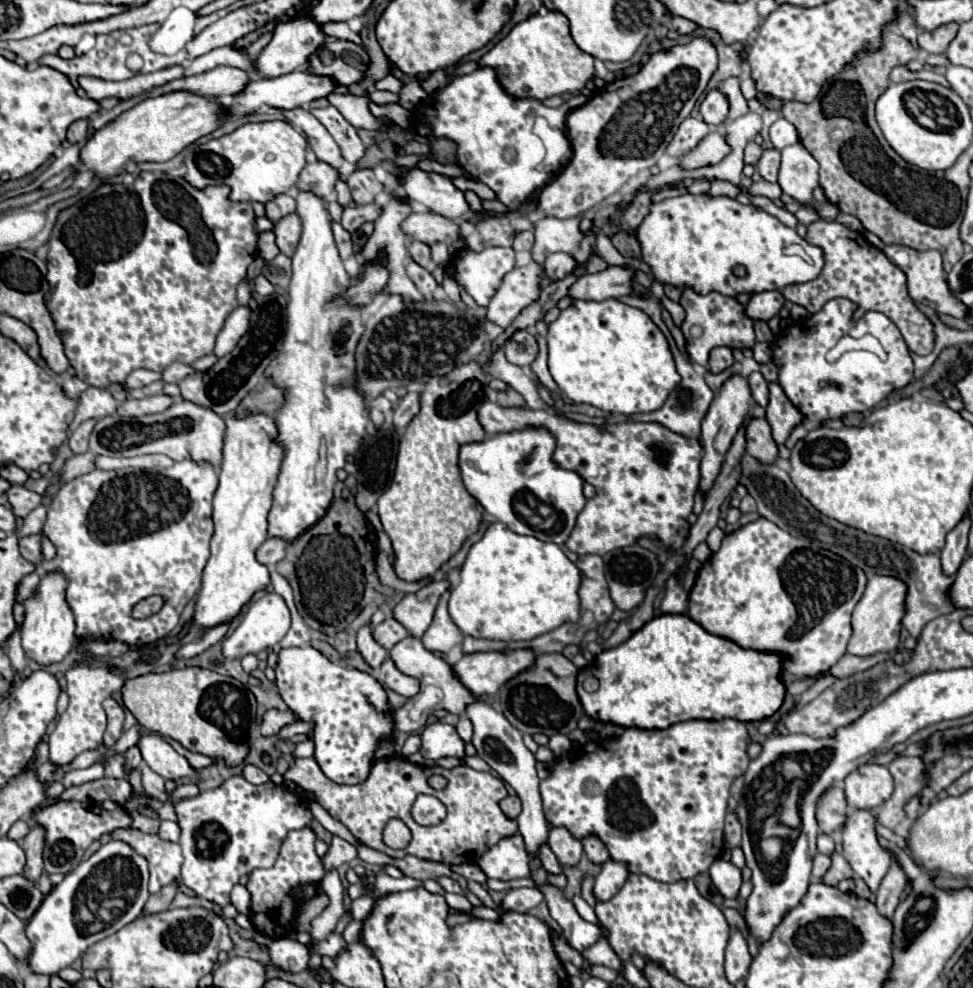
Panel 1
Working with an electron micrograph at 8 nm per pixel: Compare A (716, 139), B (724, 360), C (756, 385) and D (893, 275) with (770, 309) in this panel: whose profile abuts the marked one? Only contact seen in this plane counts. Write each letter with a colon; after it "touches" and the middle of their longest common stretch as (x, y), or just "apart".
A: apart
B: apart
C: apart
D: touches (783, 295)

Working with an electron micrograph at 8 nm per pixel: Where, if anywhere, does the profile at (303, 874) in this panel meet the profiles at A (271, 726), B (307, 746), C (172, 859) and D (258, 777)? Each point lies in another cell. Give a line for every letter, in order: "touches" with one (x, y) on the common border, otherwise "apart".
A: apart
B: apart
C: apart
D: apart

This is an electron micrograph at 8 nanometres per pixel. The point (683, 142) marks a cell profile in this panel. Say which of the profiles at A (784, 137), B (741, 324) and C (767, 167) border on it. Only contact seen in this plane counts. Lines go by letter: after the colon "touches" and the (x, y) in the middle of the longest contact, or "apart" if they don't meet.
A: apart
B: apart
C: apart

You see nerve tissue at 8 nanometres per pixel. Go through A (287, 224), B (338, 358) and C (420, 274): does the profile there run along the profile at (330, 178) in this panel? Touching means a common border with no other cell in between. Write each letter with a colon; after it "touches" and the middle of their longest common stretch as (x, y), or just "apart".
A: apart
B: touches (314, 193)
C: apart

